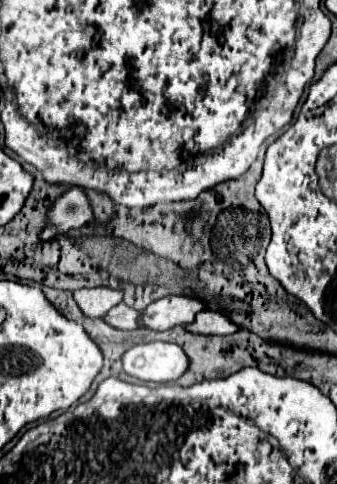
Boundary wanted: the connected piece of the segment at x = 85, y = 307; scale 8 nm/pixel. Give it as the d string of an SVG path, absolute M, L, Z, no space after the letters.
M109 286L81 288L73 294L73 298L85 316L105 318L105 312L109 312L109 308L123 302L123 290L115 290Z

